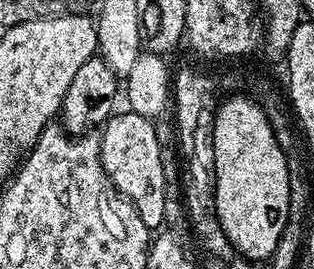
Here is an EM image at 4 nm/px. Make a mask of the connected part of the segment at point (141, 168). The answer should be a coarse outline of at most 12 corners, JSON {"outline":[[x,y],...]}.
{"outline":[[113,113],[102,168],[145,224],[168,210],[157,123]]}

